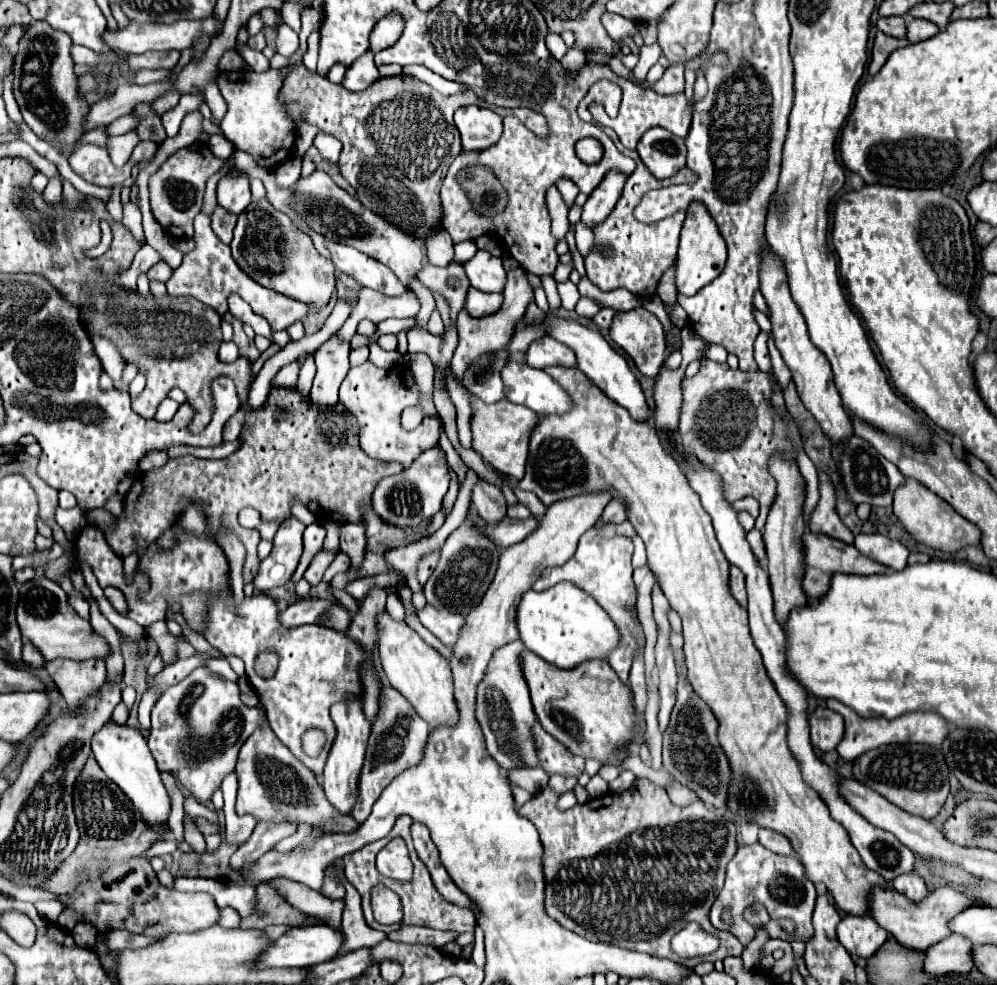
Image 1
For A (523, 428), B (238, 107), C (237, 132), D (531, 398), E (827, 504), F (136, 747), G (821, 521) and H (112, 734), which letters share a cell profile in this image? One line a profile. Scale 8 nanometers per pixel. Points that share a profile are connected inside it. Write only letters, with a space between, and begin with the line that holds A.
A
B C
D
E G
F H

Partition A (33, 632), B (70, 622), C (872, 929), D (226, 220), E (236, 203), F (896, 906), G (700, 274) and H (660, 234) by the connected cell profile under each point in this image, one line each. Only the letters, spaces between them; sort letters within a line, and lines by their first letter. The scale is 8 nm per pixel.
A B
C
D
E
F
G
H

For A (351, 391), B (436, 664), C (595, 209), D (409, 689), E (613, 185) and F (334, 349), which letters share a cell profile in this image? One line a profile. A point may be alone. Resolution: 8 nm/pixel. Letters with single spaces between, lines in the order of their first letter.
A
B D
C E
F

